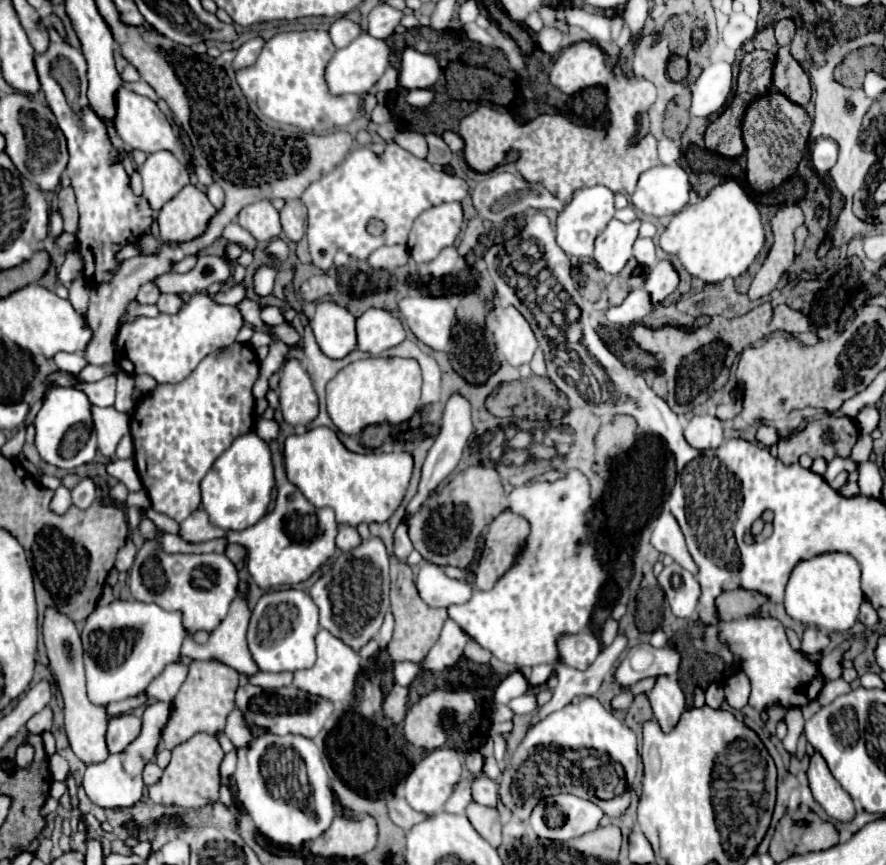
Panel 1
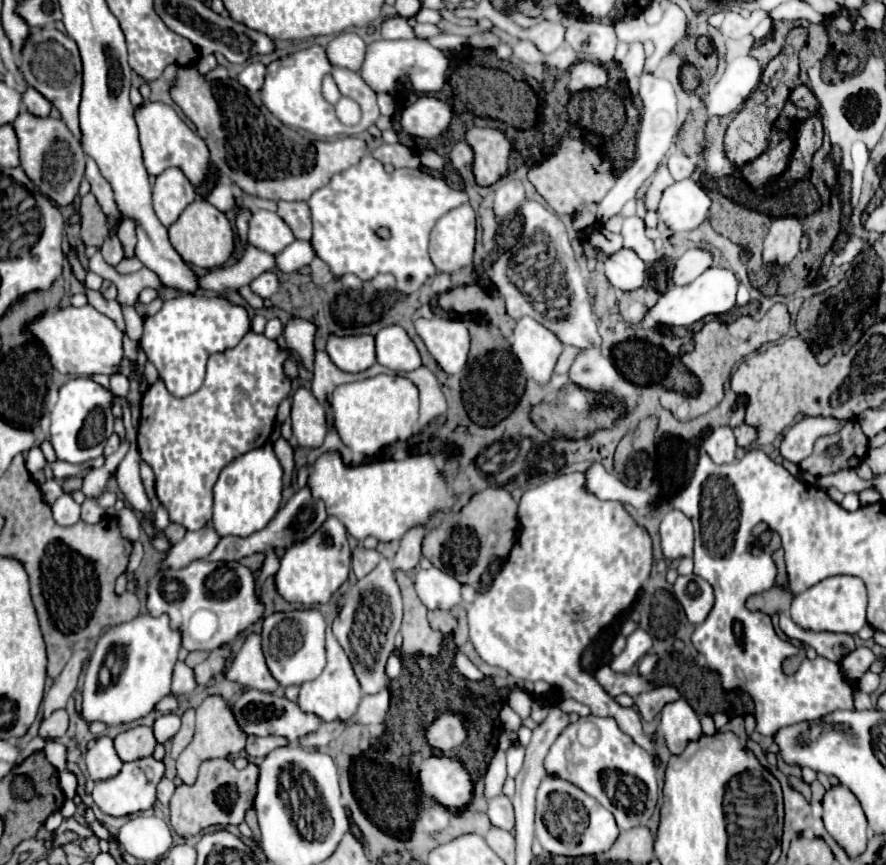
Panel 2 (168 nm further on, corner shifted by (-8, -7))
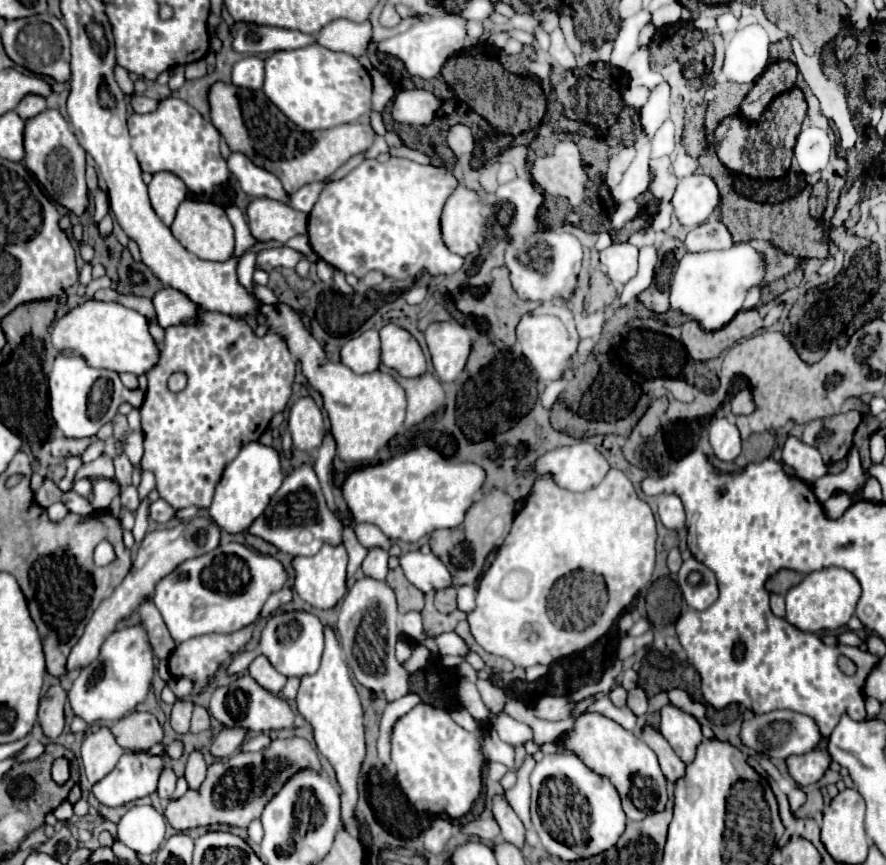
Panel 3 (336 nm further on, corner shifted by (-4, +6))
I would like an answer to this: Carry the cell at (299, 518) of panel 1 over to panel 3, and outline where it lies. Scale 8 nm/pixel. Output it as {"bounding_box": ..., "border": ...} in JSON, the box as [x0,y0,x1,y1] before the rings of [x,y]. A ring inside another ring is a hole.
{"bounding_box":[294,544,348,610],"border":[[[324,544],[324,548],[320,548],[320,552],[316,556],[308,556],[308,558],[296,556],[294,558],[294,570],[296,570],[294,592],[298,592],[298,596],[314,608],[332,610],[344,598],[344,594],[348,590],[346,566],[348,566],[348,554],[346,554],[344,546],[332,548],[330,544]]]}

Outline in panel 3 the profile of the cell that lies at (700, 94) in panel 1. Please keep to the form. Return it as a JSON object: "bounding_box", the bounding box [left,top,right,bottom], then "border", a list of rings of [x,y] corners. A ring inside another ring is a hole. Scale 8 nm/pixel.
{"bounding_box":[722,26,770,82],"border":[[[746,26],[734,34],[726,46],[726,60],[722,76],[734,82],[758,80],[770,64],[768,56],[770,38],[762,26]]]}

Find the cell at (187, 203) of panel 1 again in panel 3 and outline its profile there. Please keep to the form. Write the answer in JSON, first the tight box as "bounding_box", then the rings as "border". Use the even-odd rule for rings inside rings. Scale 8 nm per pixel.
{"bounding_box":[170,198,234,262],"border":[[[186,198],[178,214],[174,218],[174,224],[170,226],[174,238],[192,254],[196,254],[202,260],[214,260],[214,262],[226,262],[234,254],[234,230],[226,216],[226,212],[212,204],[212,202],[200,202]]]}

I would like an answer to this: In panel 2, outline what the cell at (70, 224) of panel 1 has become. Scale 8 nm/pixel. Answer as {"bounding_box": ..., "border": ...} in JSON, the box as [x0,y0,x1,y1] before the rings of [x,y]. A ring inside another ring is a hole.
{"bounding_box":[78,193,110,247],"border":[[[92,193],[84,195],[78,207],[78,217],[80,217],[80,239],[86,247],[98,247],[104,243],[108,237],[110,229],[106,225],[106,217],[100,211],[96,199]]]}

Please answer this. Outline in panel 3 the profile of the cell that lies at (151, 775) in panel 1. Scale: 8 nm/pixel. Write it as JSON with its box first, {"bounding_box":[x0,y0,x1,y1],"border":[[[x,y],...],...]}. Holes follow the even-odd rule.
{"bounding_box":[158,768,176,798],"border":[[[164,768],[162,776],[160,776],[160,782],[158,782],[158,796],[160,798],[170,798],[174,794],[174,788],[176,788],[176,774],[172,772],[172,768]]]}

